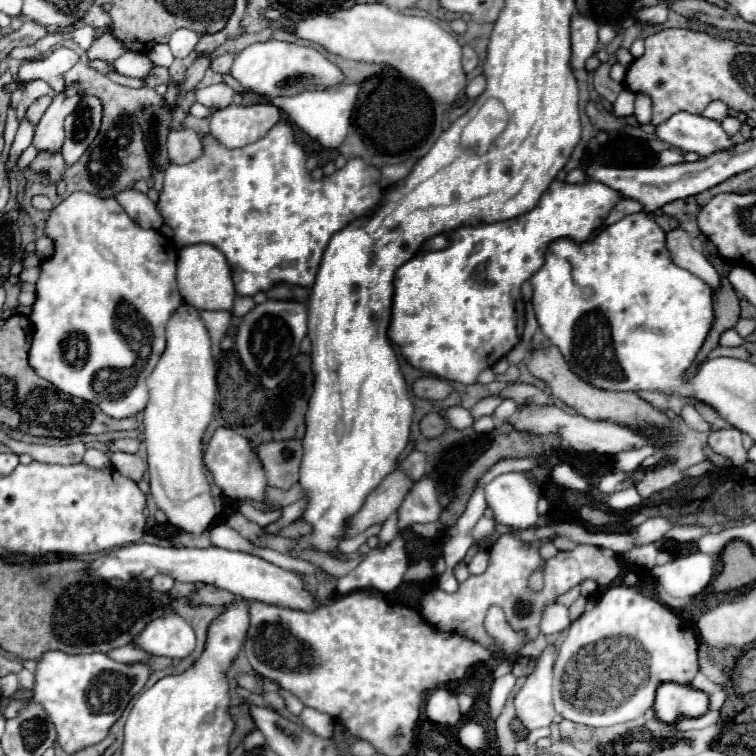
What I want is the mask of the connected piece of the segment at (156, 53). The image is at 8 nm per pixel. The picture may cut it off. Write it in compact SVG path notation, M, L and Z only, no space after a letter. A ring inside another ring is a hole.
M155 44L155 46L151 48L151 52L149 52L151 62L157 64L157 66L171 66L171 62L173 62L171 56L173 56L173 54L171 54L171 50L167 48L167 44Z

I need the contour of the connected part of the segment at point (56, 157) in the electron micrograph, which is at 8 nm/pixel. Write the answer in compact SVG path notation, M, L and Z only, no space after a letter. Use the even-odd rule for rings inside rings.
M43 150L43 152L39 152L37 162L39 162L39 164L37 164L37 170L43 172L49 182L51 182L51 180L53 180L53 182L59 180L59 178L63 176L65 168L67 168L59 152L47 152L47 150Z

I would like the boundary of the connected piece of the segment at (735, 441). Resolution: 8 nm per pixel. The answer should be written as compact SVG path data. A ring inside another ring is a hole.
M737 428L711 430L709 432L709 446L713 448L713 452L729 458L737 466L747 462L747 452L741 444L741 432Z

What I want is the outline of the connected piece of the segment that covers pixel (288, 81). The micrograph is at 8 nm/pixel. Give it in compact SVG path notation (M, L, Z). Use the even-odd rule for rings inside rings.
M277 40L257 42L241 50L235 56L229 74L245 88L269 96L279 96L279 94L291 96L295 92L303 92L303 88L327 88L343 80L341 70L335 64L331 64L321 52L307 46L297 46Z

